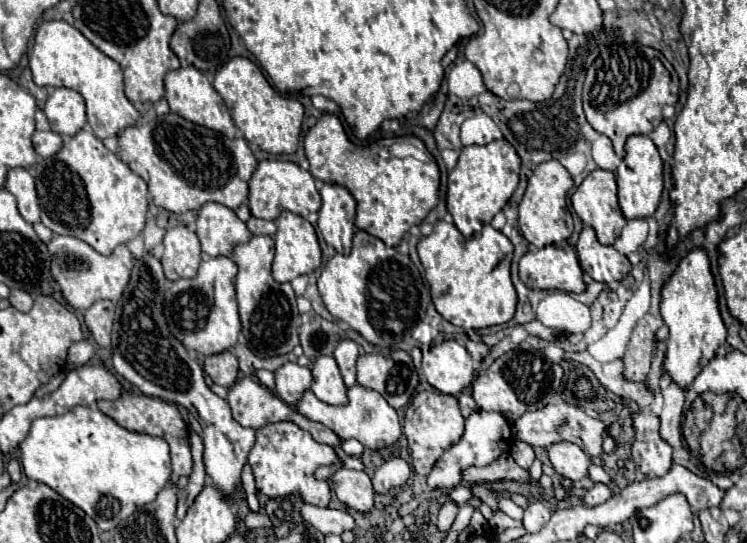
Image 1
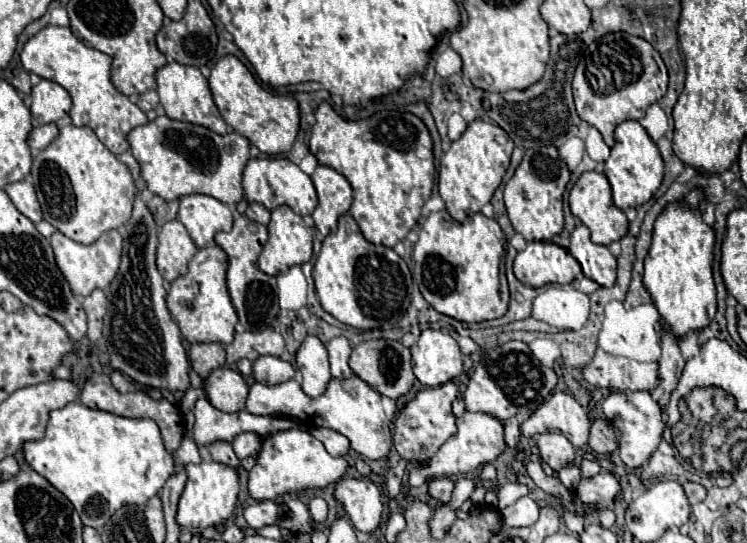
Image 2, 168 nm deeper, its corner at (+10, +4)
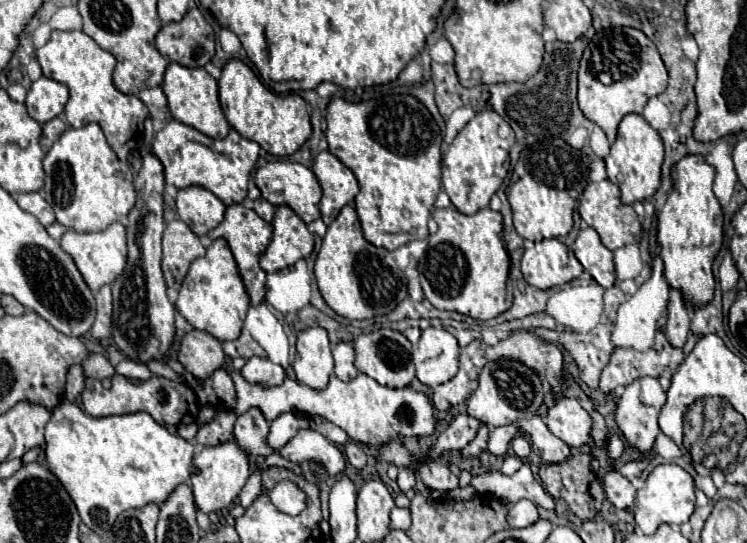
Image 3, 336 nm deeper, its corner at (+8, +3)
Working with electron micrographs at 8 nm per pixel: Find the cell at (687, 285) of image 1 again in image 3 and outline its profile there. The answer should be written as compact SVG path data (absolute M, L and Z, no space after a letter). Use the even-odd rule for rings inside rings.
M685 155L681 161L677 161L671 167L671 179L673 179L673 189L667 195L667 201L659 213L659 229L657 229L657 241L661 245L661 257L665 263L665 277L671 287L683 293L687 303L705 305L713 297L715 277L711 265L723 243L723 209L713 193L715 169L707 163L705 155Z

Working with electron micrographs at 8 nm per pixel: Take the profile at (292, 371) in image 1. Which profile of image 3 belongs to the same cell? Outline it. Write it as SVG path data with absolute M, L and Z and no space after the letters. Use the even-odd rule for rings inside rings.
M251 357L251 359L247 359L245 367L241 369L241 375L245 377L247 383L263 385L263 387L275 387L275 385L283 383L285 369L281 365L271 363L269 359Z

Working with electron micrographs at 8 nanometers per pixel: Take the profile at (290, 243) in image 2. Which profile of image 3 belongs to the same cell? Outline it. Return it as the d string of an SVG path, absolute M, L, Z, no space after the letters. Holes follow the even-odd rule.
M281 205L273 219L273 239L261 257L267 273L287 269L313 251L313 235L307 225L287 205Z

